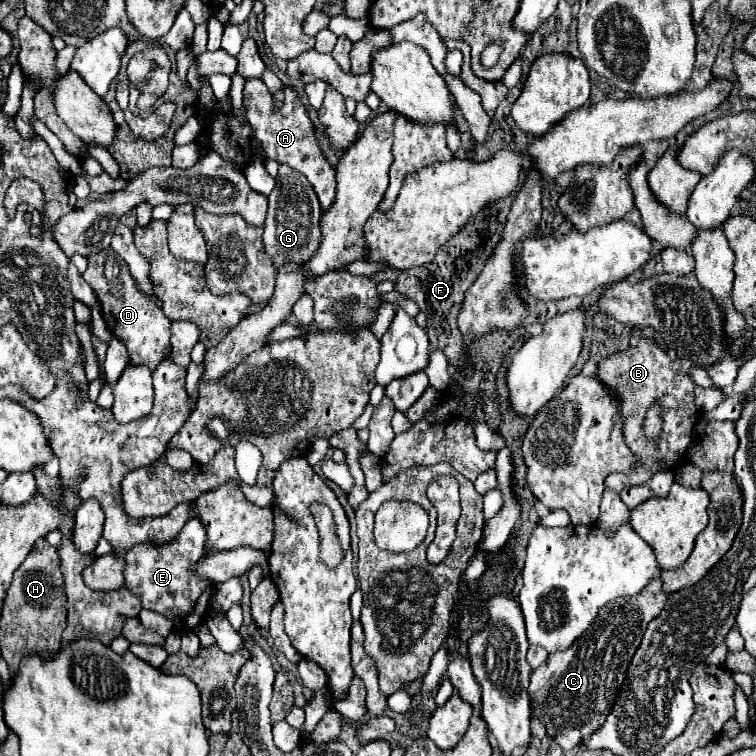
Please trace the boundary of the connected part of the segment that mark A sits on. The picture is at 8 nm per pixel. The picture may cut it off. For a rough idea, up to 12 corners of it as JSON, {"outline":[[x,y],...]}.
{"outline":[[260,78],[246,80],[246,118],[264,156],[302,172],[322,210],[334,168],[306,106],[284,86],[282,106]]}

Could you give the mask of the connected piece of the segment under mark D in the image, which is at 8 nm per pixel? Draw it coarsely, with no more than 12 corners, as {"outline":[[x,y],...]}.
{"outline":[[112,248],[88,256],[110,332],[132,364],[154,370],[170,318]]}

